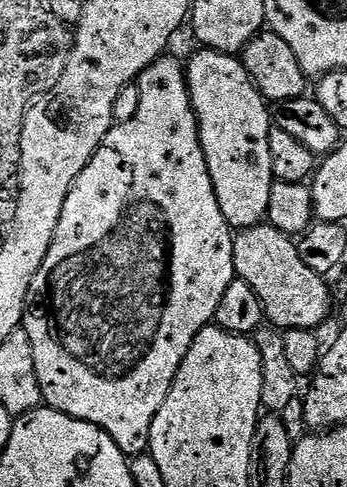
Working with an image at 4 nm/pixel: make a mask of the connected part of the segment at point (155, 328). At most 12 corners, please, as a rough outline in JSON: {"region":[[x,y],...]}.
{"region":[[182,60],[69,186],[44,406],[148,452],[237,273]]}

